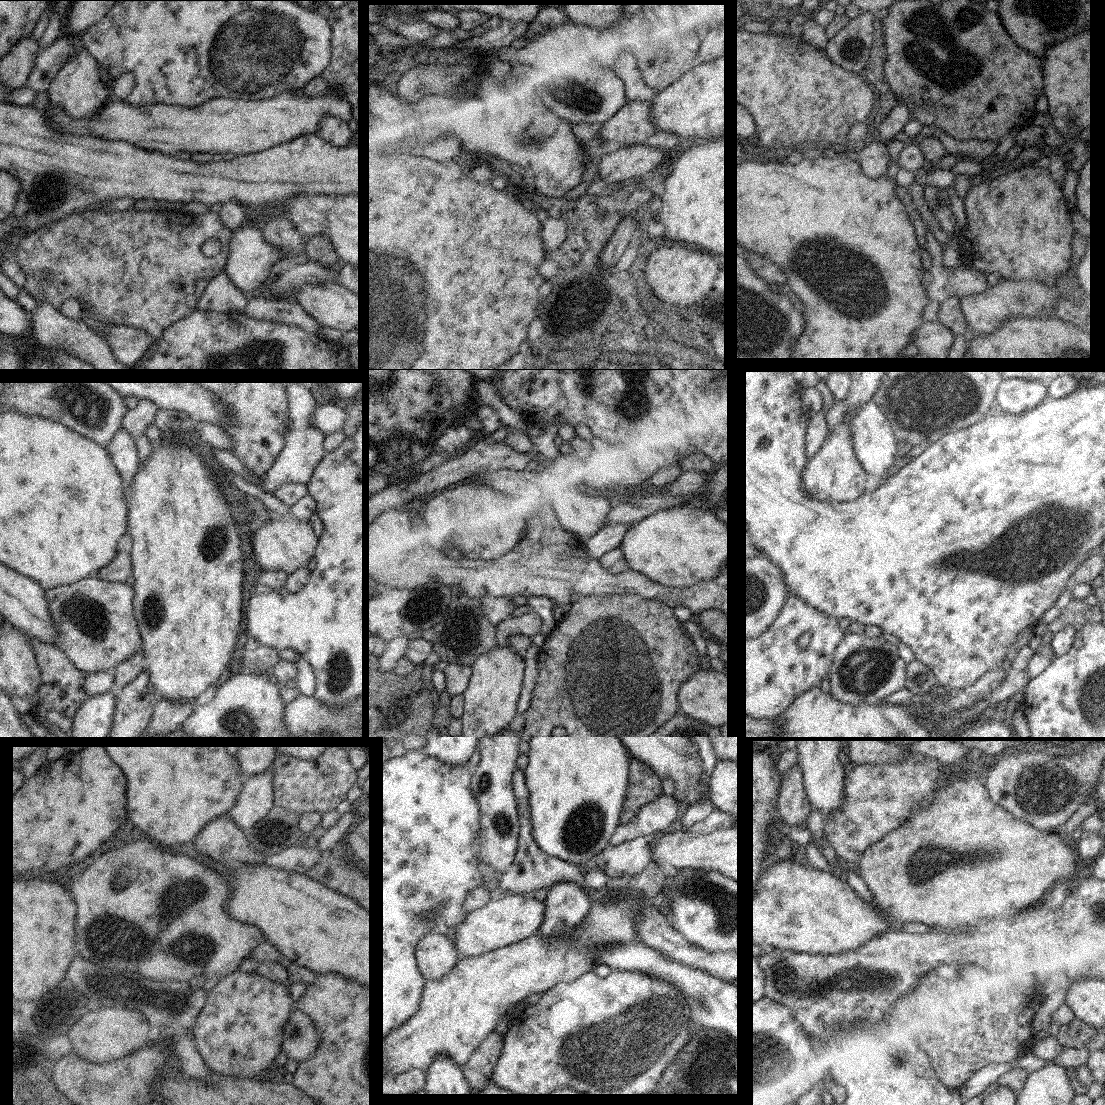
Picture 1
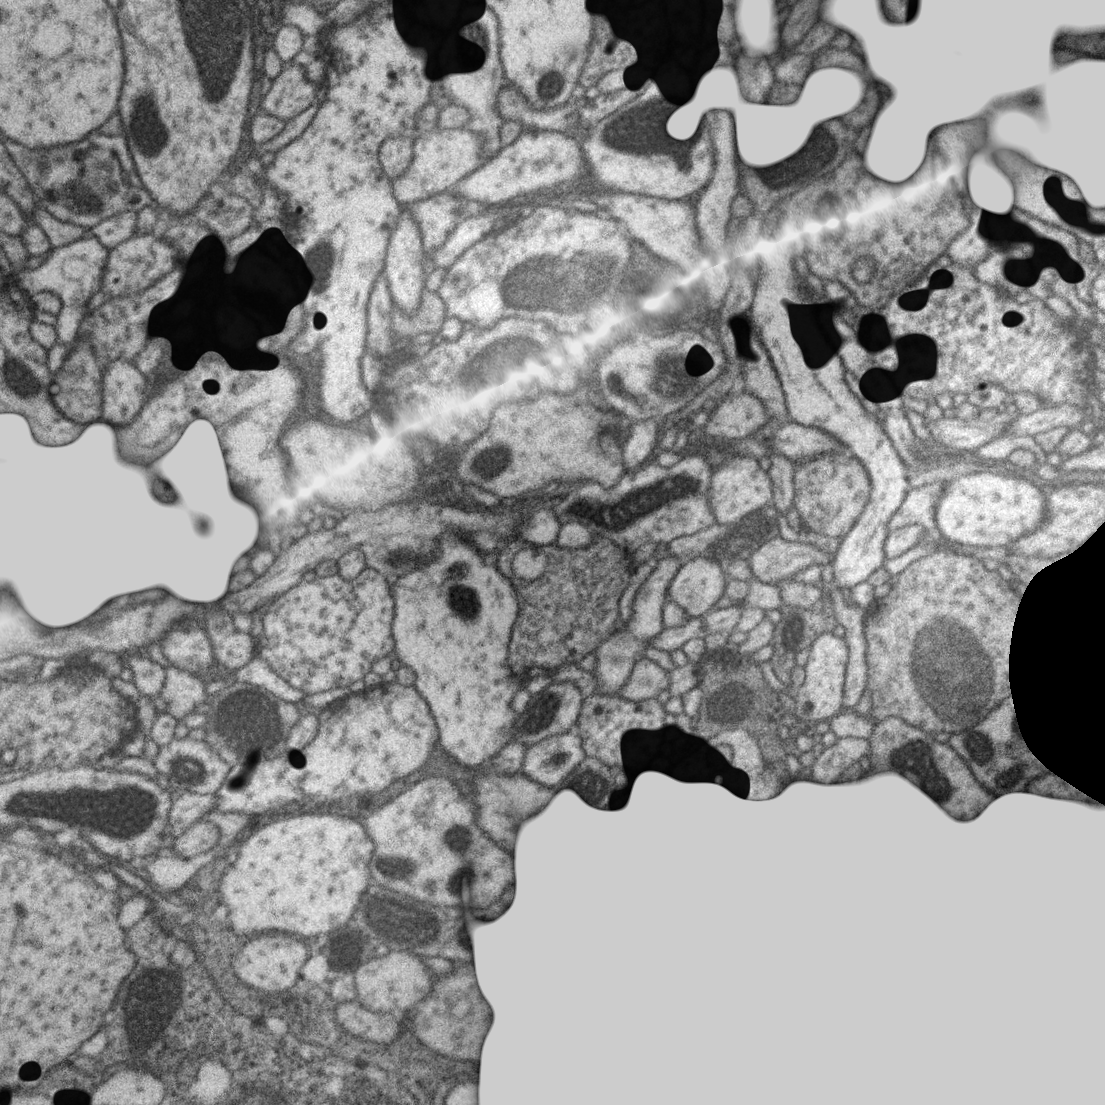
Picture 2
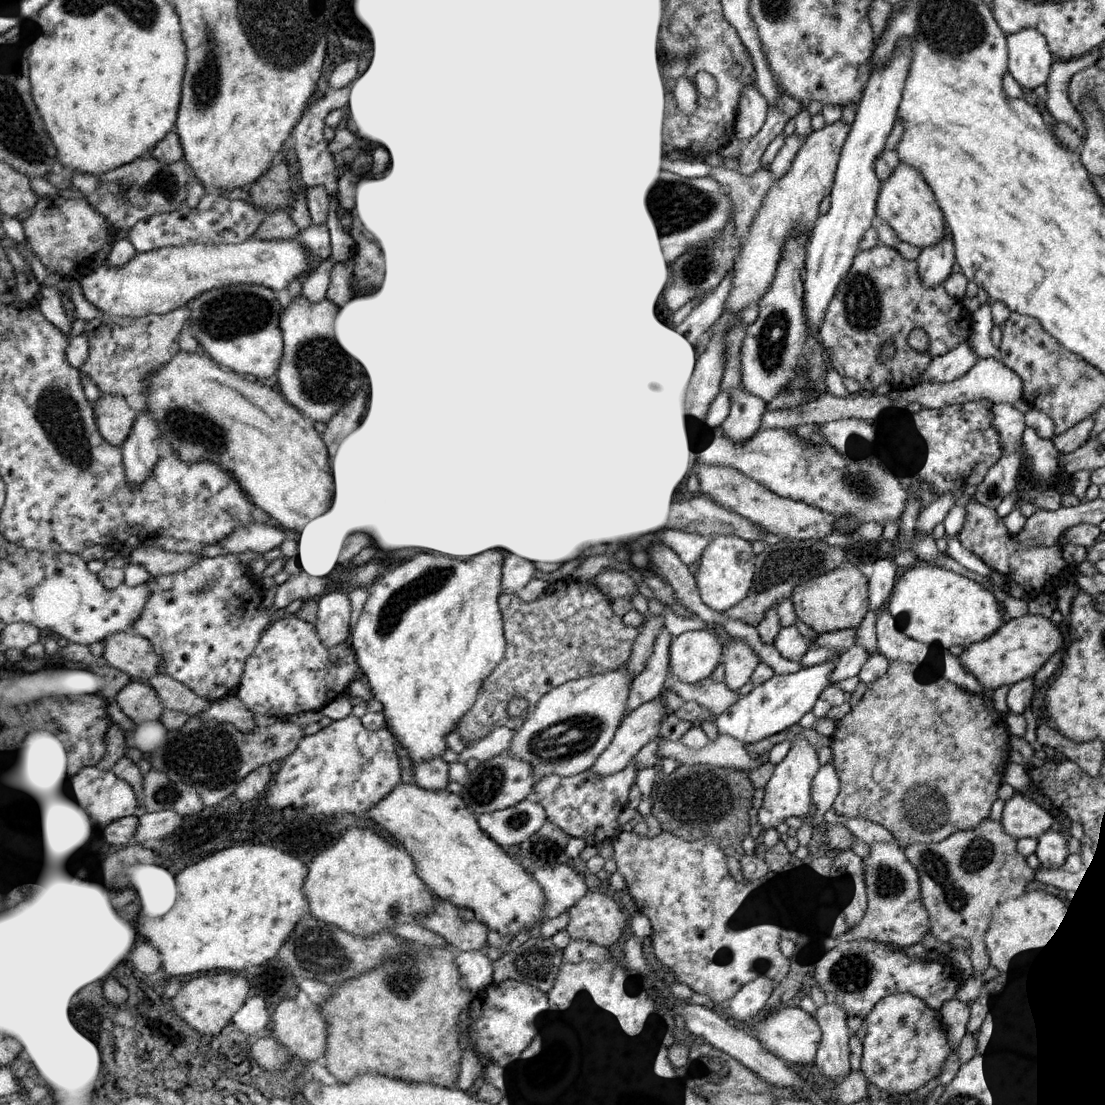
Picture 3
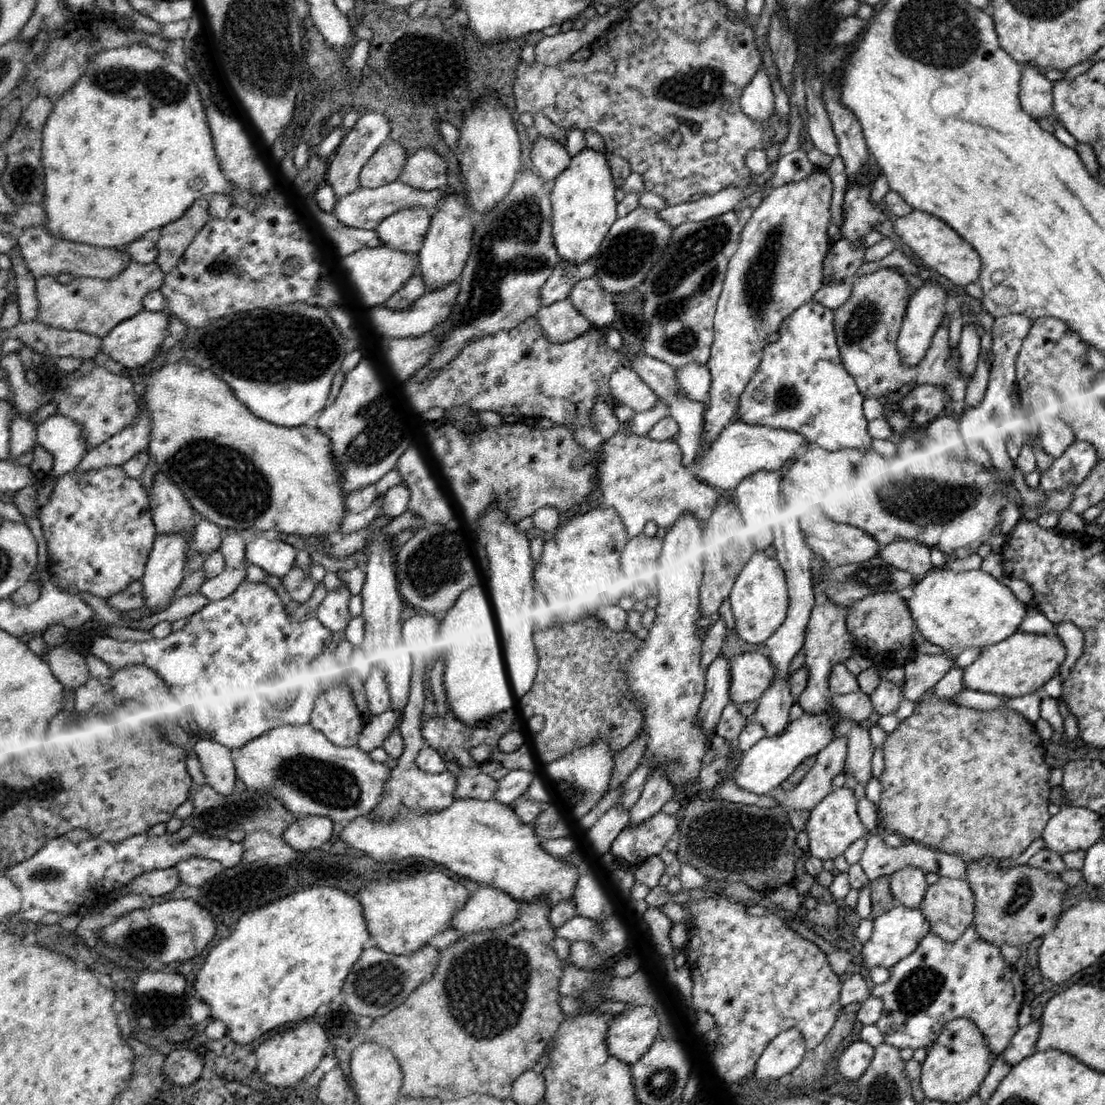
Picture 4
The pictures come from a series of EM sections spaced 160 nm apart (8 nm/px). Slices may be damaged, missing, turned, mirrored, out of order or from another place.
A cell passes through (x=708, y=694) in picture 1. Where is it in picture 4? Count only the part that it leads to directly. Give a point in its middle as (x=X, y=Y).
(x=1074, y=828)

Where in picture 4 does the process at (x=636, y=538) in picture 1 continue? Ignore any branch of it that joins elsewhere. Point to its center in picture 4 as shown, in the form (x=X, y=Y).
(x=971, y=609)

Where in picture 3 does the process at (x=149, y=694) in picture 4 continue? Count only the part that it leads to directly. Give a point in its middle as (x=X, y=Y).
(x=133, y=655)

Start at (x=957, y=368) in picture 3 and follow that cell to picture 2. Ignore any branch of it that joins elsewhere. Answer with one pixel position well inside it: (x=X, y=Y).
(x=973, y=246)

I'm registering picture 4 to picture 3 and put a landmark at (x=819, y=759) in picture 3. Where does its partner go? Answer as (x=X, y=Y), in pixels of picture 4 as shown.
(x=867, y=780)

